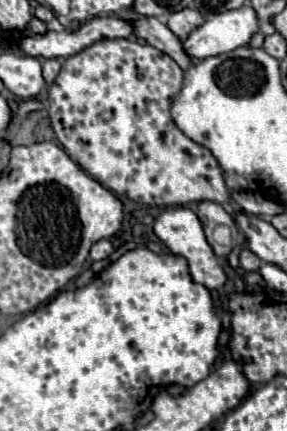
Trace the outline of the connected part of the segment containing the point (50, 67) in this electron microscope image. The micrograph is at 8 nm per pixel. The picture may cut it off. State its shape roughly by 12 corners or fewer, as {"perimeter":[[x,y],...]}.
{"perimeter":[[46,59],[42,75],[46,85],[52,85],[60,73],[58,59]]}

